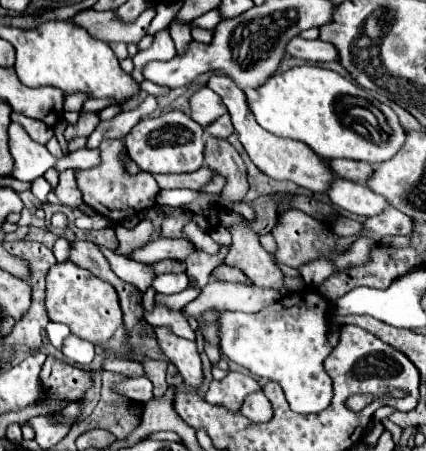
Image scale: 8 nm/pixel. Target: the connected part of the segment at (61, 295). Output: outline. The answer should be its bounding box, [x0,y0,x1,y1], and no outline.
[46,261,122,345]

